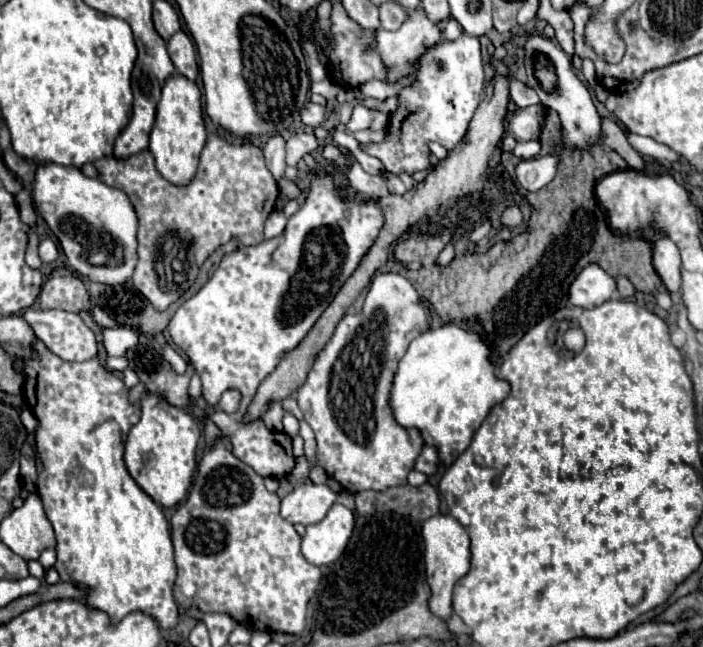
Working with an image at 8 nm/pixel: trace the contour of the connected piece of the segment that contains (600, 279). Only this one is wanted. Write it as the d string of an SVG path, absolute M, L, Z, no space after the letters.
M588 264L570 284L568 300L580 308L596 308L610 300L616 292L616 280L598 264Z

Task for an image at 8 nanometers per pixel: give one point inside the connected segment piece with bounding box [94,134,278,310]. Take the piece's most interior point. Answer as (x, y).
(233, 192)

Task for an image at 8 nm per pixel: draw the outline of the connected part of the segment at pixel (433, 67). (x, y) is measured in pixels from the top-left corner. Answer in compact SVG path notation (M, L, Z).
M462 34L456 40L440 40L434 48L428 48L420 60L414 64L414 72L416 72L416 80L402 88L398 92L398 108L390 114L390 126L386 130L386 138L380 144L362 144L360 148L378 158L384 168L392 174L414 174L418 170L428 170L430 168L430 150L428 144L430 142L440 142L442 146L446 146L446 150L456 148L462 138L466 136L468 124L480 104L480 94L484 91L485 72L482 54L480 54L480 42L476 36L468 36Z

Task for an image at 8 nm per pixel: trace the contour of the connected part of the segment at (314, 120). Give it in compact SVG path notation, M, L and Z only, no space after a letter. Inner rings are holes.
M306 102L304 108L302 108L302 112L300 112L300 116L302 116L302 122L304 124L316 128L316 126L320 126L324 122L326 108L320 106L320 104L314 104L314 102Z

